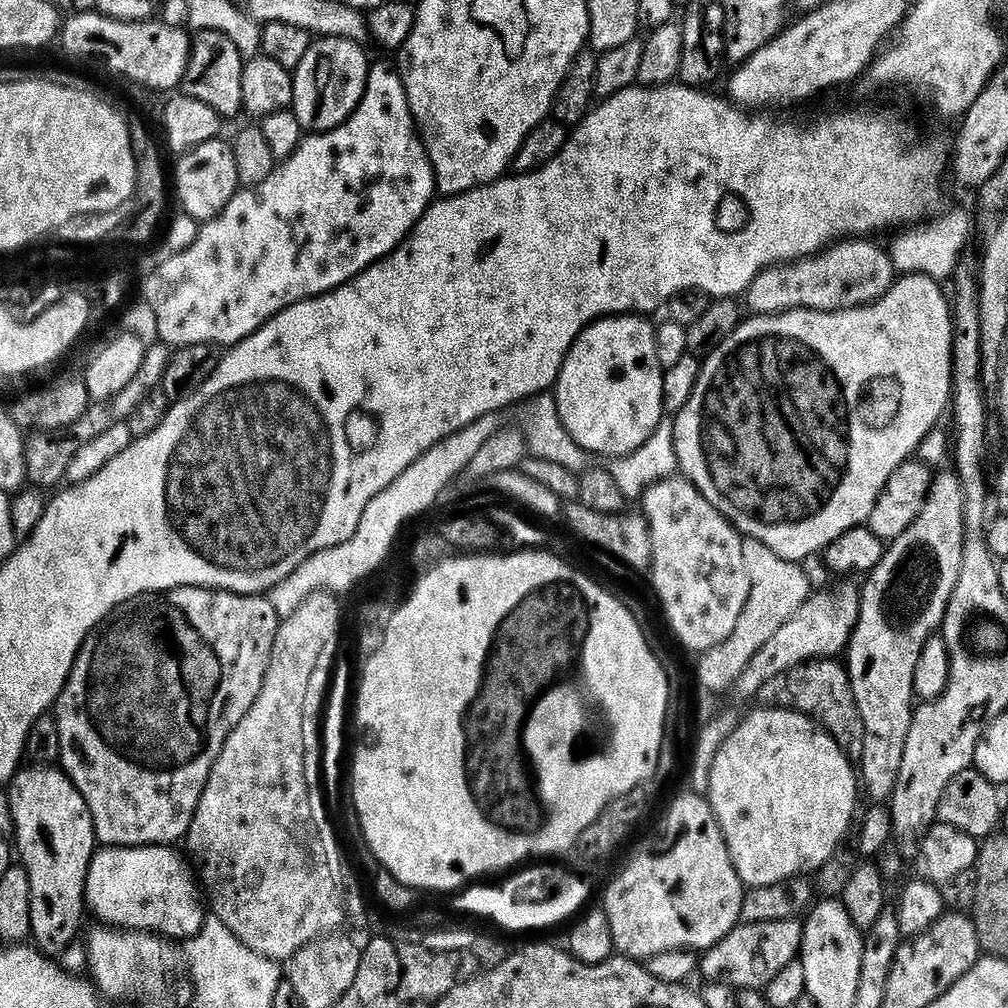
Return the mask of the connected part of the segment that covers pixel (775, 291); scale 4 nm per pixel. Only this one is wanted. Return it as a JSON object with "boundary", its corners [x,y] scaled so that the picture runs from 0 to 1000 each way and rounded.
{"boundary":[[[846,236],[824,246],[811,250],[801,258],[791,258],[784,262],[771,262],[768,266],[760,266],[752,271],[748,280],[744,280],[740,291],[740,306],[751,313],[775,313],[777,310],[834,310],[840,306],[850,306],[863,302],[866,298],[877,294],[881,287],[889,281],[891,271],[884,253],[877,250],[861,236]]]}

